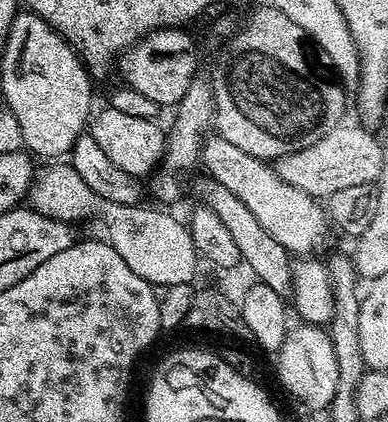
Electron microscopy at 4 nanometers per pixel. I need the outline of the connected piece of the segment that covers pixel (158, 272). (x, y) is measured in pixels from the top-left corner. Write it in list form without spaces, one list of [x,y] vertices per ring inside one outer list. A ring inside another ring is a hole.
[[[97,192],[94,196],[92,219],[102,220],[106,226],[106,240],[123,257],[136,276],[148,280],[156,288],[191,283],[196,274],[200,255],[195,248],[189,227],[174,216],[154,208],[122,204]]]

